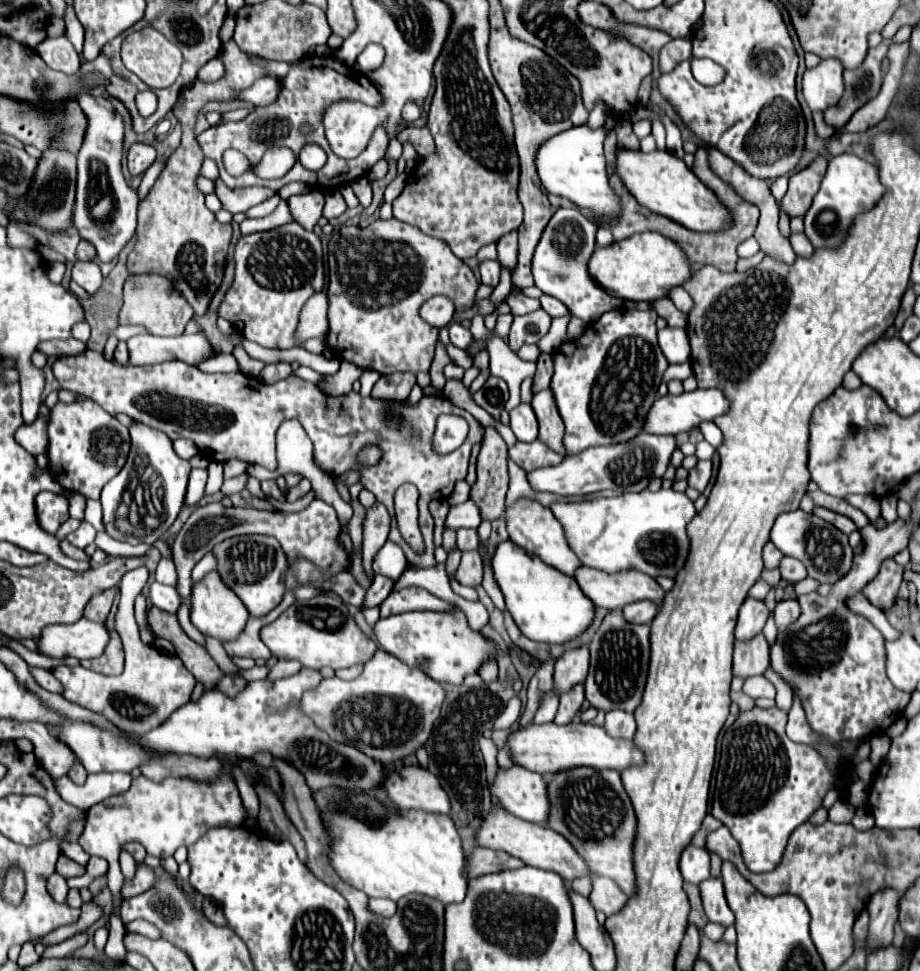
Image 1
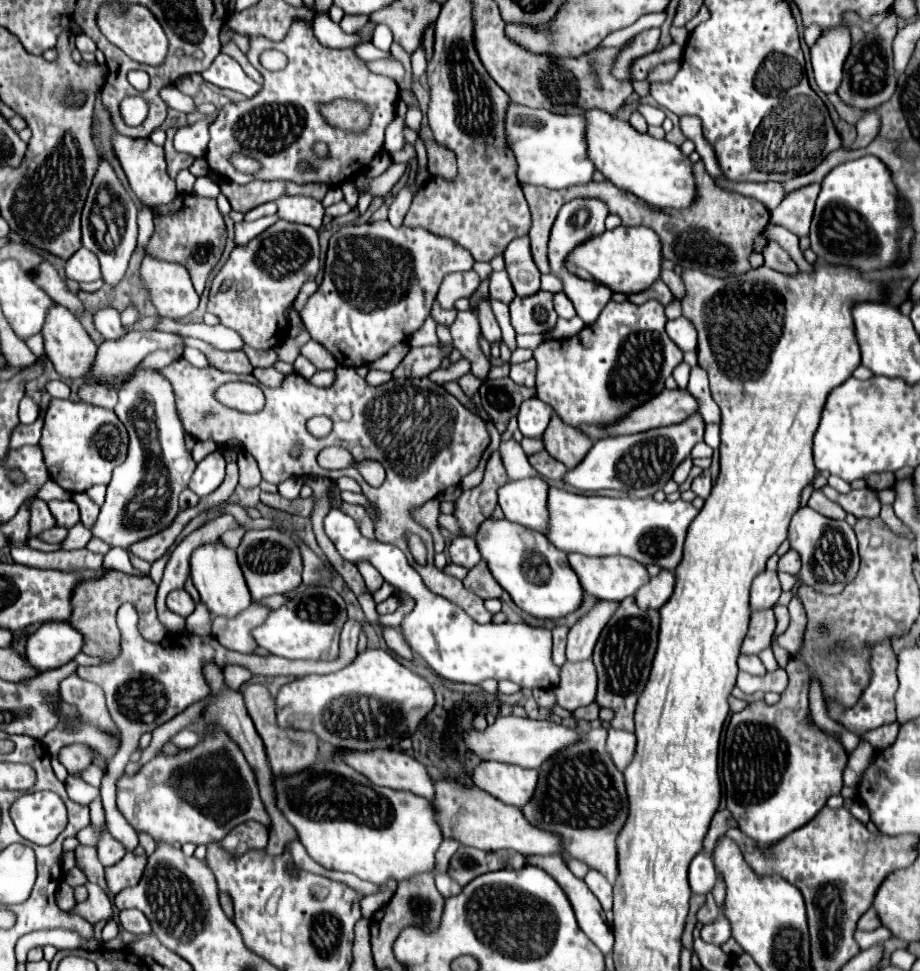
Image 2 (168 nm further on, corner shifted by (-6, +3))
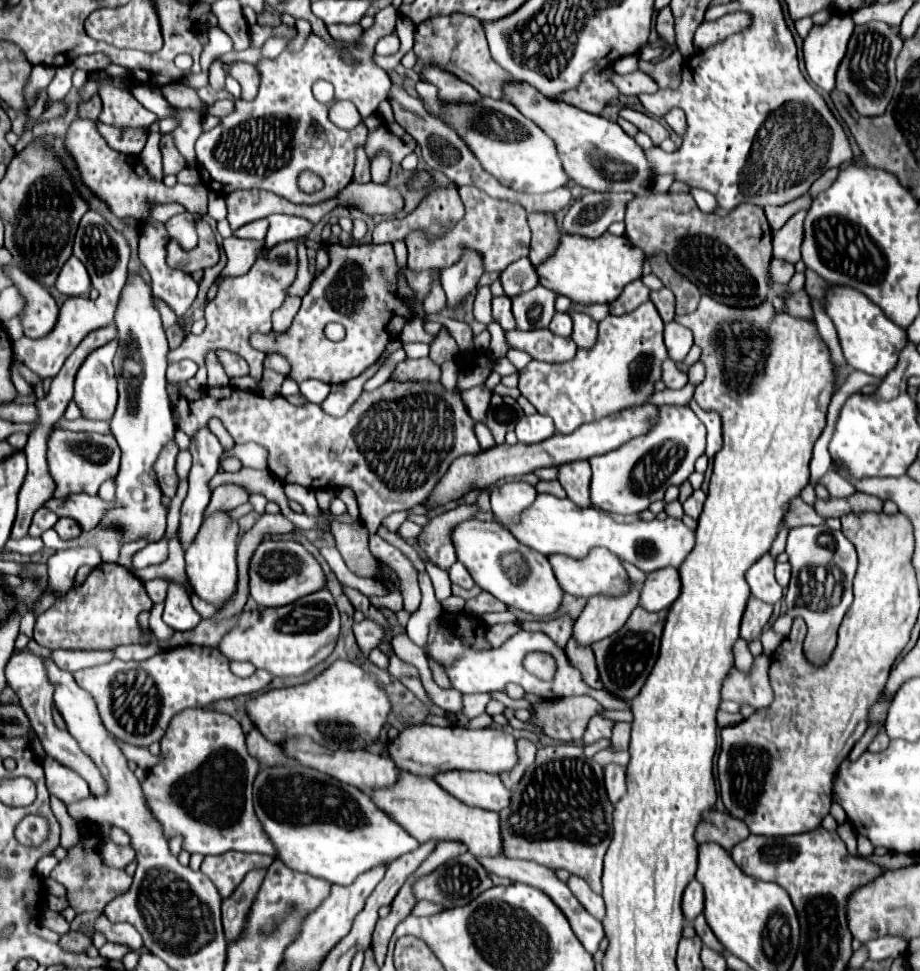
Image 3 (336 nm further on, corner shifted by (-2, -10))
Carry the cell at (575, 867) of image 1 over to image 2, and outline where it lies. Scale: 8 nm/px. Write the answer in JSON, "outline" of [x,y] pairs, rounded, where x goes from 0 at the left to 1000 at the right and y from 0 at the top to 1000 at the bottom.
{"outline":[[[478,803],[474,805],[472,832],[478,844],[478,853],[483,853],[483,861],[498,865],[502,871],[515,871],[522,875],[552,873],[570,882],[598,882],[613,877],[607,859],[578,851],[565,832],[543,826],[522,812],[496,812],[496,807],[487,807],[487,803]]]}

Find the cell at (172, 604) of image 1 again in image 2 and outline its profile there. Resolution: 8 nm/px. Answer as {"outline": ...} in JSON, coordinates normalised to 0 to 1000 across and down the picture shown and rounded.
{"outline":[[[189,608],[189,610],[185,610],[180,622],[183,622],[183,626],[189,632],[200,634],[200,636],[204,632],[209,632],[209,628],[211,628],[211,620],[209,620],[209,616],[207,616],[207,612],[202,608]]]}

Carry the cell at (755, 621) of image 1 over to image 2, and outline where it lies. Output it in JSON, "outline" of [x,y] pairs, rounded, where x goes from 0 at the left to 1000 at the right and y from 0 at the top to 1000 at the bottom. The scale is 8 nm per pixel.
{"outline":[[[830,587],[826,593],[820,595],[817,608],[815,608],[815,626],[820,630],[824,628],[837,628],[846,620],[848,614],[848,599],[843,589]]]}

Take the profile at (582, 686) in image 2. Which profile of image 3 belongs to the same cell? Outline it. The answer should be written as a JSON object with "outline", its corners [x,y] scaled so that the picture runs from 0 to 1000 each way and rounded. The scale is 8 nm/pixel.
{"outline":[[[622,656],[617,662],[615,662],[615,673],[617,673],[617,679],[622,681],[622,685],[626,685],[626,689],[633,691],[633,697],[635,701],[646,708],[646,710],[654,710],[654,701],[650,697],[650,689],[648,689],[648,681],[646,681],[646,673],[641,666],[635,666],[635,664],[628,664],[628,660]]]}

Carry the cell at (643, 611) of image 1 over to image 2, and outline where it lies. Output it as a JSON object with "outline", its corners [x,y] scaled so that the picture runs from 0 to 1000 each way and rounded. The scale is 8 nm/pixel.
{"outline":[[[717,589],[713,595],[709,595],[696,610],[691,612],[691,622],[698,628],[715,628],[720,622],[726,620],[733,608],[733,589]]]}

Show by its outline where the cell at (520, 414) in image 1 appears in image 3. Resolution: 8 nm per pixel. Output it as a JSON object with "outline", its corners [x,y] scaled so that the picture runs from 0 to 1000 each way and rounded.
{"outline":[[[587,425],[576,427],[576,429],[570,427],[561,438],[561,448],[565,456],[587,456],[602,446],[604,446],[602,434]]]}

